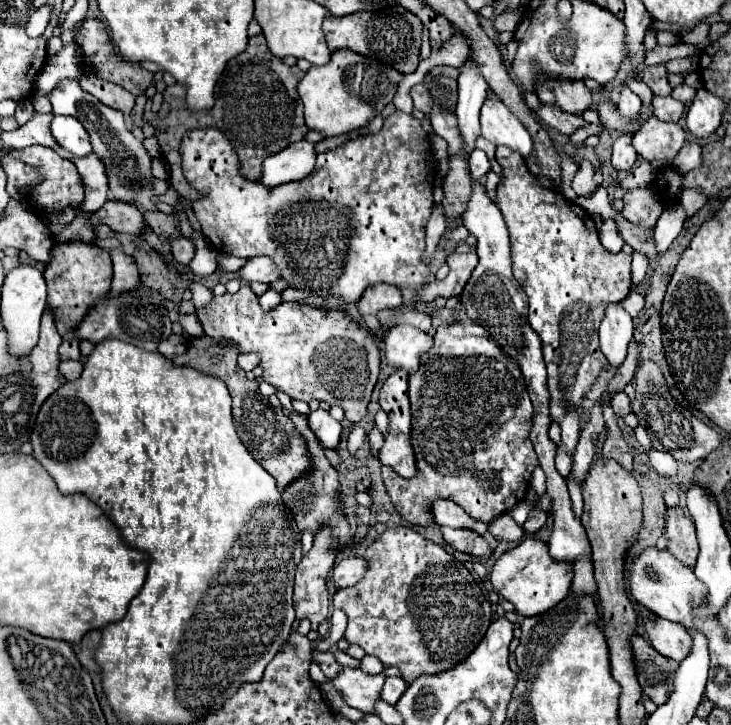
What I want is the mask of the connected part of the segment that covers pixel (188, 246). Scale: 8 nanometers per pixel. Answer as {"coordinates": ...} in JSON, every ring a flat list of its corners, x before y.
{"coordinates":[[174,237,172,241,170,241,170,251,172,251,172,257,174,257,174,261,180,265,180,267,188,267,188,263,192,261,192,257,194,257,194,253,196,253,196,249,194,249,194,243,190,241,190,239,186,239,186,237]]}

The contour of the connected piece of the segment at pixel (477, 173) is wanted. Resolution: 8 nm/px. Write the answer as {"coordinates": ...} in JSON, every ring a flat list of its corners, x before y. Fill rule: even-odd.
{"coordinates":[[472,149,468,165,470,165,470,173,474,173,474,177,478,179,490,171,490,161,482,149]]}

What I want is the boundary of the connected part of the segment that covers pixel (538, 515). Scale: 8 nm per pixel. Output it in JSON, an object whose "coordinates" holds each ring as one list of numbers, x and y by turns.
{"coordinates":[[532,507,528,513,528,521,524,523,524,531,526,533,536,533,544,523,546,523,546,513,540,507]]}

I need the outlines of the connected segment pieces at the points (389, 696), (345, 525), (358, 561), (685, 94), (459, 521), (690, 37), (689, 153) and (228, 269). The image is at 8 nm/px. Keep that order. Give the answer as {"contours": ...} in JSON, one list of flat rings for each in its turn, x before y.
{"contours":[[[388,677,380,691,380,699,390,705,396,705,396,701,402,697,404,691,406,691,406,683,400,677]],[[296,411,288,413,288,417,294,423,294,427,298,429,298,433,306,439,312,469,306,475,300,475,298,479,294,479,288,487,284,487,284,491,282,491,282,503,292,511,294,521,296,521,300,533,310,531,312,535,316,535,320,529,328,527,328,529,332,529,332,535,336,537,338,551,342,551,342,549,348,547,348,541,352,539,352,535,350,535,350,523,348,523,348,517,344,513,342,499,340,499,340,477,338,477,338,471,328,463,322,445,318,443,318,439,310,431,308,417,302,415,302,413,296,413]],[[358,555,356,557,346,557,334,567,332,581,338,589,356,585,364,577,366,569,368,569,368,561,364,557,358,557]],[[680,83,678,87,672,89,672,97,678,99,678,101,682,101,682,103,686,103,686,105,690,105,694,101,694,97,696,97,696,89,692,89,686,83]],[[438,499,432,505,432,515,434,515,434,521,438,525,446,525,446,527,466,527,466,529,476,531,478,535,484,535,488,531,488,525,486,523,468,517,462,507,454,505,454,501,448,501,448,499]],[[698,23,690,33,686,33,684,43,692,43,692,45,704,45,706,37,710,31,710,23]],[[686,143,672,161,672,167,678,173,686,173,698,169,702,165,702,147,698,143]],[[218,253,216,261,218,261,218,269,224,271,224,273,236,273,246,263,246,259,238,259,238,257,222,255,222,253]]]}

